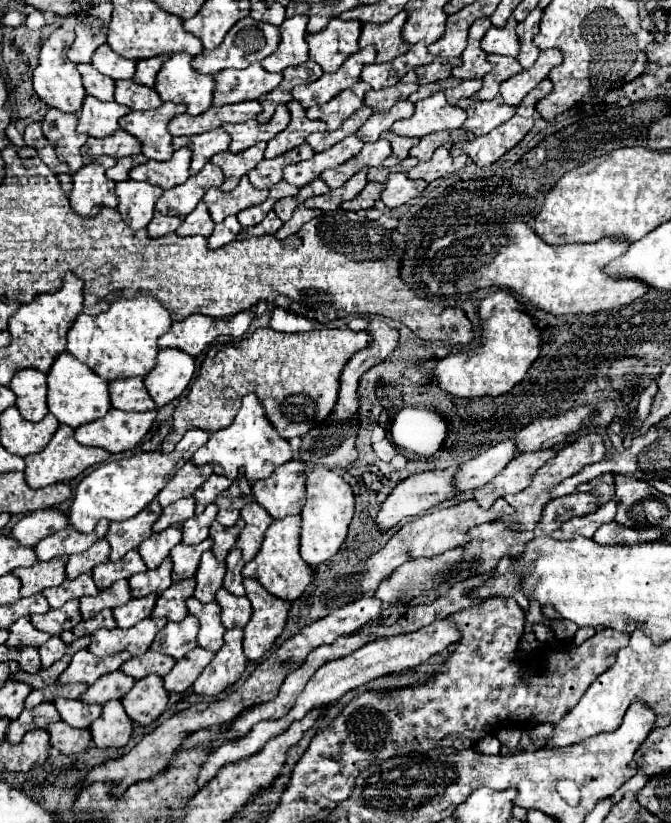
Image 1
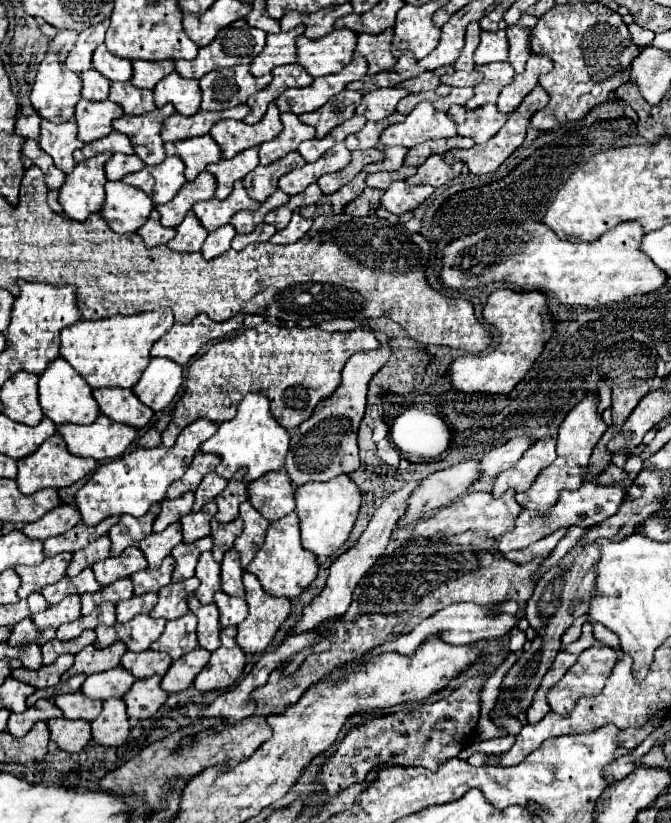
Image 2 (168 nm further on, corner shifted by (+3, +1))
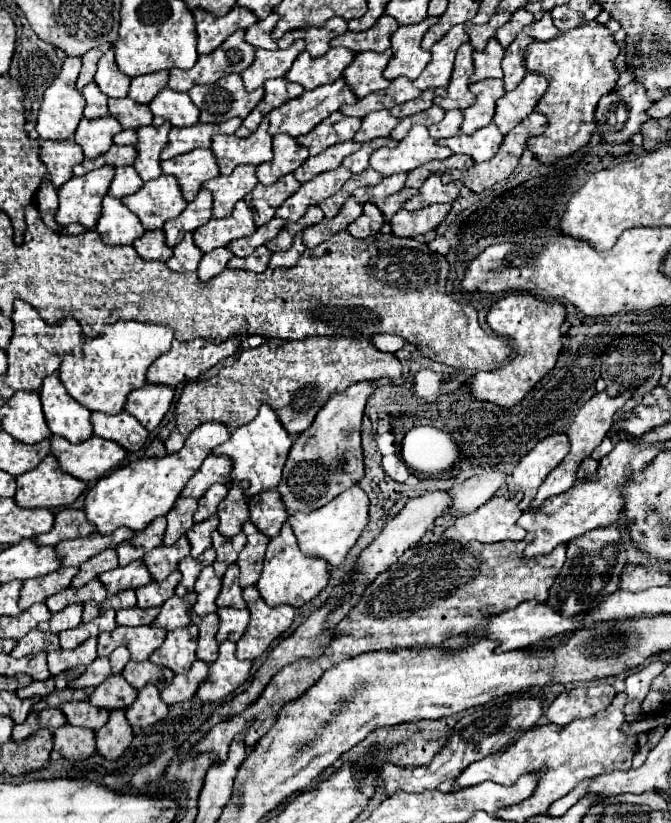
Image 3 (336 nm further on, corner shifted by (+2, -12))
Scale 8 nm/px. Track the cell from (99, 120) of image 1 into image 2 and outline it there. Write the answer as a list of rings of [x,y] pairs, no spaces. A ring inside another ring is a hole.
[[[81,98],[77,104],[77,112],[75,118],[79,116],[79,140],[83,142],[93,142],[99,138],[105,138],[113,126],[111,122],[119,116],[123,116],[123,108],[111,100],[103,100],[103,102],[91,102]]]

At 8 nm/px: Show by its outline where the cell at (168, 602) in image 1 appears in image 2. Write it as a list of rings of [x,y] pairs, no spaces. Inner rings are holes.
[[[189,578],[177,584],[167,584],[159,592],[159,602],[149,612],[153,618],[165,618],[165,620],[177,620],[189,612],[187,608],[187,596],[195,592],[199,586],[197,578]]]

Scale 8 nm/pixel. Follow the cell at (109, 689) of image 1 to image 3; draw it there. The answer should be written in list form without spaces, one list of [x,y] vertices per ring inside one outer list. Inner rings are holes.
[[[110,675],[90,695],[90,703],[96,707],[102,707],[102,709],[108,709],[108,711],[126,709],[132,705],[136,695],[138,695],[138,691],[122,675]]]

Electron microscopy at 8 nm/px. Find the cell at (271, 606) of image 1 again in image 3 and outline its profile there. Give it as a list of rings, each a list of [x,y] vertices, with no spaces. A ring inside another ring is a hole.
[[[254,585],[244,589],[244,601],[248,603],[250,623],[238,641],[238,659],[252,661],[258,659],[270,647],[270,643],[292,625],[294,609],[290,605],[266,605]]]

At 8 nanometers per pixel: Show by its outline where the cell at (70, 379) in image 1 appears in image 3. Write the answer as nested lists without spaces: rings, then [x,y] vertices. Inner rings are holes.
[[[56,373],[44,379],[40,397],[48,427],[54,435],[60,435],[70,443],[82,443],[92,437],[90,411],[68,395]]]

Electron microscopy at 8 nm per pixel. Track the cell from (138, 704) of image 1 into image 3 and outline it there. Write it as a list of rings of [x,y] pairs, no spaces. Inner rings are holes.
[[[154,685],[140,689],[138,699],[126,709],[126,719],[132,727],[150,727],[168,715],[168,705],[160,699],[160,691]]]

